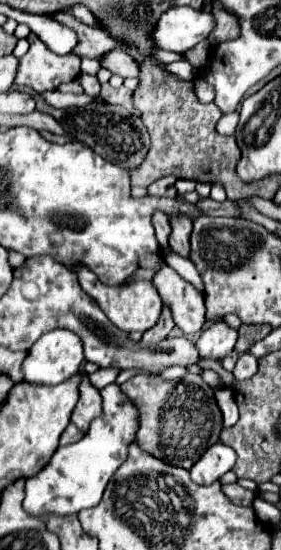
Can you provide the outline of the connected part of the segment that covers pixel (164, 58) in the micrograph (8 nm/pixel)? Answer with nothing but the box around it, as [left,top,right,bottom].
[151,48,185,63]

